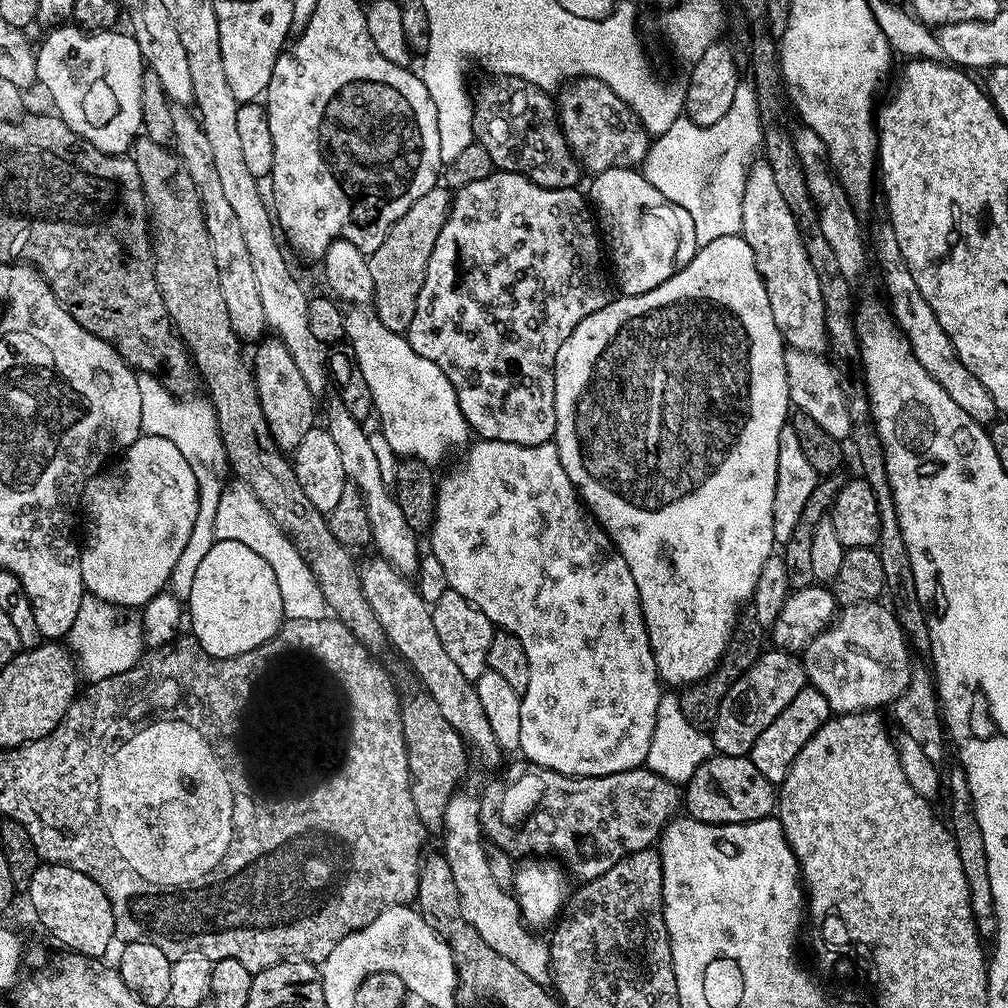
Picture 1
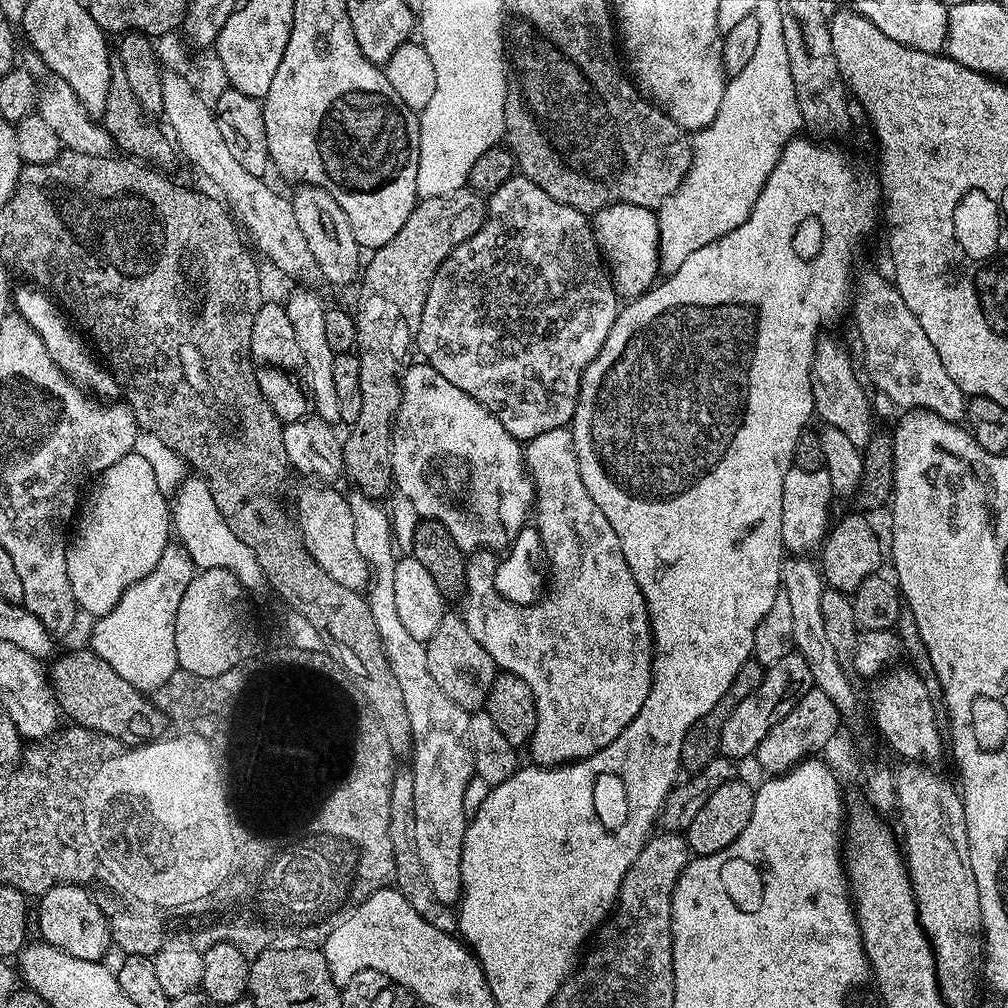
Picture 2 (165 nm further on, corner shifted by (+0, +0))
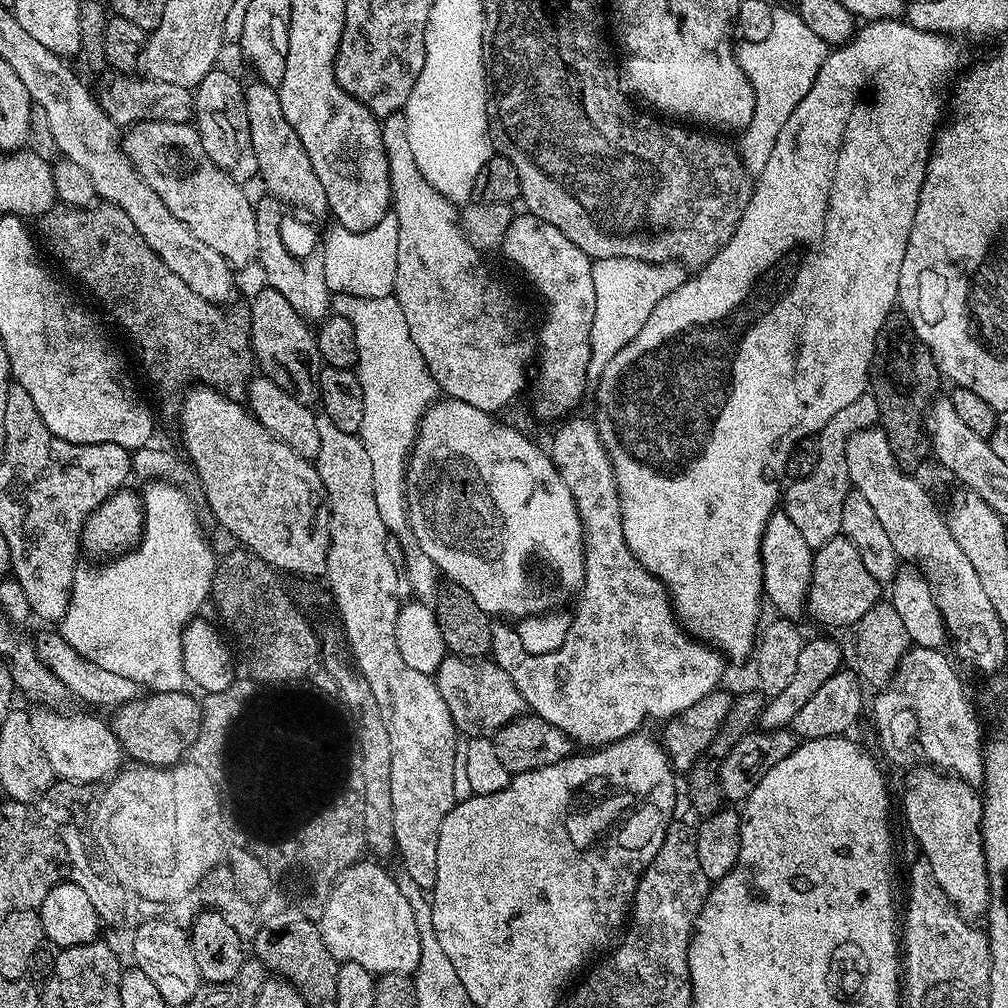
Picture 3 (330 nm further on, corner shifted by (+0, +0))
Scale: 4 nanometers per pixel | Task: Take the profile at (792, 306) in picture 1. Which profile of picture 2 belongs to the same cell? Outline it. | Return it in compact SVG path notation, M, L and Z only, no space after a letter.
M821 339L816 345L812 359L812 389L816 403L815 415L824 419L823 423L831 428L842 430L850 442L857 446L867 445L874 435L872 428L872 404L856 377L853 357L843 343Z

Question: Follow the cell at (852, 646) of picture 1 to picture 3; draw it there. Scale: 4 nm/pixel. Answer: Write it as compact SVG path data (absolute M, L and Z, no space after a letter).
M913 767L909 771L913 772L909 774L908 781L904 784L904 820L908 823L908 832L916 839L916 844L920 847L919 855L928 861L938 886L942 886L950 902L960 911L960 915L969 922L979 921L979 916L981 919L987 913L990 894L984 857L984 839L980 829L984 813L981 793L973 785L967 784L965 780L949 778L937 771L935 767L920 767Z

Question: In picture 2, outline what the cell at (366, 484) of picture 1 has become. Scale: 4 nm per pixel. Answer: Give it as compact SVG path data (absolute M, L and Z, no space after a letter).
M300 286L297 292L289 294L286 307L290 314L290 323L294 326L294 338L302 350L304 377L312 395L312 411L315 415L321 416L327 424L335 425L340 420L338 389L334 387L333 373L337 352L330 350L330 341L326 339L325 301L320 301L319 294L311 292L308 286Z

